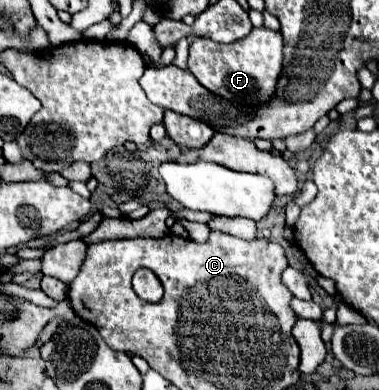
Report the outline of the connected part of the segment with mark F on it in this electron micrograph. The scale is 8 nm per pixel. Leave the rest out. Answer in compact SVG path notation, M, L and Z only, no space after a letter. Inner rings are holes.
M254 27L246 37L222 45L208 37L198 37L190 45L188 69L212 93L234 101L238 105L262 105L276 93L276 83L282 73L284 41L280 31L268 27Z

